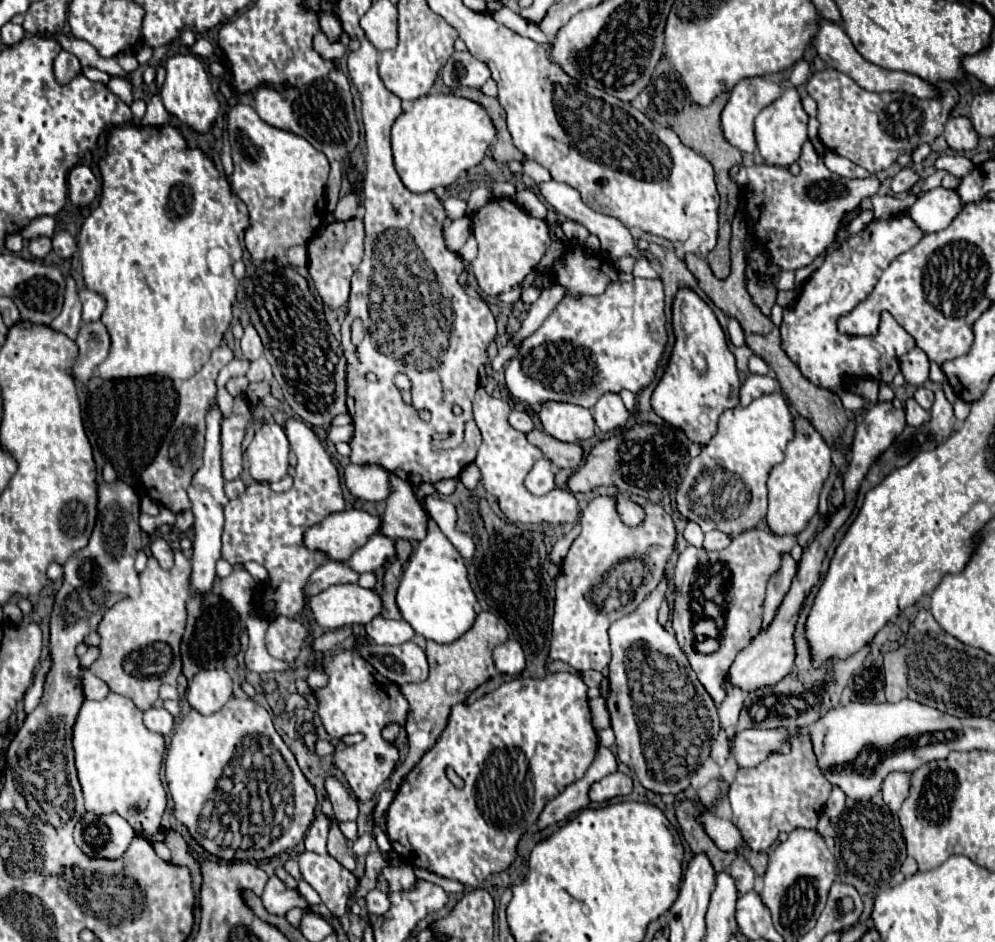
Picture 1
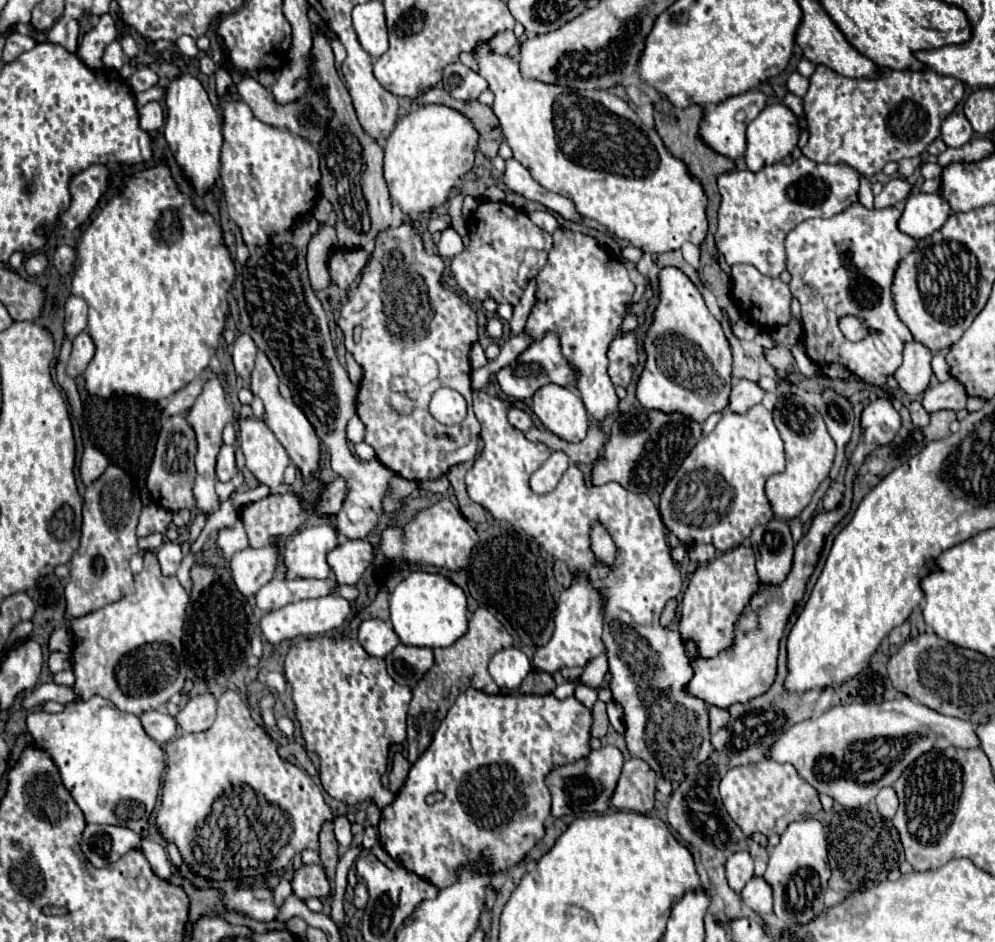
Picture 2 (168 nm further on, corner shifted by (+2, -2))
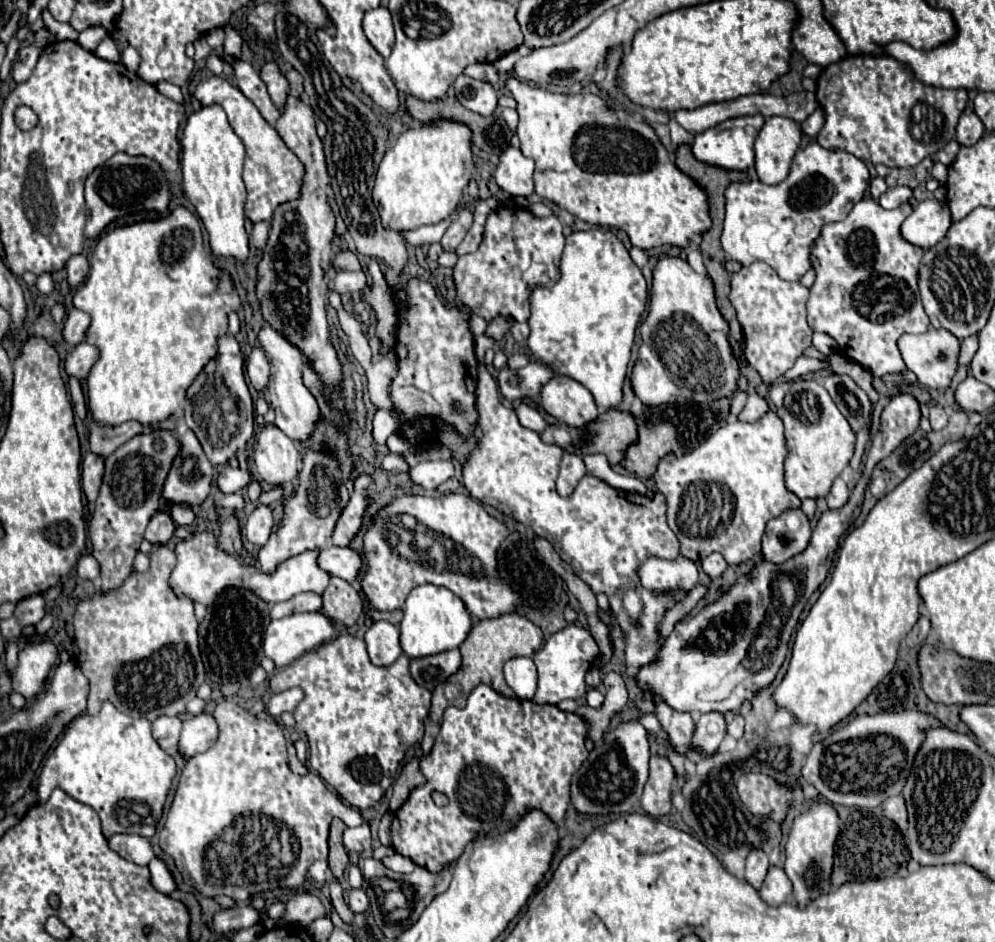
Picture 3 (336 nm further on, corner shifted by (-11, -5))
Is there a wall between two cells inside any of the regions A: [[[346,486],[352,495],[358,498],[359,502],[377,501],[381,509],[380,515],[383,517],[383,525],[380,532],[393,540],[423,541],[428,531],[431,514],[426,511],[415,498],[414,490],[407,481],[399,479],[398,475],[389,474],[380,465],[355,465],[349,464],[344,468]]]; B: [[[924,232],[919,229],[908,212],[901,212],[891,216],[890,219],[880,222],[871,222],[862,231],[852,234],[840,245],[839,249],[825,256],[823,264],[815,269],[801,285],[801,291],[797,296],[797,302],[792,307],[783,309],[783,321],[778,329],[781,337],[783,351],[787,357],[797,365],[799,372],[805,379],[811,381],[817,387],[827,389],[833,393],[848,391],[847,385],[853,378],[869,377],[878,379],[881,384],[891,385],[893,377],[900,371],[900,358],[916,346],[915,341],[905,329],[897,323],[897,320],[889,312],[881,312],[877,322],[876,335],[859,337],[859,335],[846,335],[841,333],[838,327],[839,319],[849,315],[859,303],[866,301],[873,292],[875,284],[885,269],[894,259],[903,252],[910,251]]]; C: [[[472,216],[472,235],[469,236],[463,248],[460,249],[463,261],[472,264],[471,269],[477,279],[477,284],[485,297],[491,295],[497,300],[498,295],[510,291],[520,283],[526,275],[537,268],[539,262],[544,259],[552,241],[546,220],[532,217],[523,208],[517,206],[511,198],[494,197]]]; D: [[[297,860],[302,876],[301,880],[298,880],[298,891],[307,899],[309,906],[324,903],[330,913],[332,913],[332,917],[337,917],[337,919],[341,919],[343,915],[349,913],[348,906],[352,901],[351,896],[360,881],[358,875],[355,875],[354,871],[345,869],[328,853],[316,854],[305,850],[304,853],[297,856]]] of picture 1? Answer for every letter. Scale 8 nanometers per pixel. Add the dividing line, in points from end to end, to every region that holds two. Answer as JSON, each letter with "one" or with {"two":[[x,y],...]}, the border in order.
{"A":{"two":[[390,474],[390,491],[382,505]]},"B":"one","C":{"two":[[472,234],[477,244],[477,253],[472,263]]},"D":{"two":[[301,878],[316,892],[322,902]]}}

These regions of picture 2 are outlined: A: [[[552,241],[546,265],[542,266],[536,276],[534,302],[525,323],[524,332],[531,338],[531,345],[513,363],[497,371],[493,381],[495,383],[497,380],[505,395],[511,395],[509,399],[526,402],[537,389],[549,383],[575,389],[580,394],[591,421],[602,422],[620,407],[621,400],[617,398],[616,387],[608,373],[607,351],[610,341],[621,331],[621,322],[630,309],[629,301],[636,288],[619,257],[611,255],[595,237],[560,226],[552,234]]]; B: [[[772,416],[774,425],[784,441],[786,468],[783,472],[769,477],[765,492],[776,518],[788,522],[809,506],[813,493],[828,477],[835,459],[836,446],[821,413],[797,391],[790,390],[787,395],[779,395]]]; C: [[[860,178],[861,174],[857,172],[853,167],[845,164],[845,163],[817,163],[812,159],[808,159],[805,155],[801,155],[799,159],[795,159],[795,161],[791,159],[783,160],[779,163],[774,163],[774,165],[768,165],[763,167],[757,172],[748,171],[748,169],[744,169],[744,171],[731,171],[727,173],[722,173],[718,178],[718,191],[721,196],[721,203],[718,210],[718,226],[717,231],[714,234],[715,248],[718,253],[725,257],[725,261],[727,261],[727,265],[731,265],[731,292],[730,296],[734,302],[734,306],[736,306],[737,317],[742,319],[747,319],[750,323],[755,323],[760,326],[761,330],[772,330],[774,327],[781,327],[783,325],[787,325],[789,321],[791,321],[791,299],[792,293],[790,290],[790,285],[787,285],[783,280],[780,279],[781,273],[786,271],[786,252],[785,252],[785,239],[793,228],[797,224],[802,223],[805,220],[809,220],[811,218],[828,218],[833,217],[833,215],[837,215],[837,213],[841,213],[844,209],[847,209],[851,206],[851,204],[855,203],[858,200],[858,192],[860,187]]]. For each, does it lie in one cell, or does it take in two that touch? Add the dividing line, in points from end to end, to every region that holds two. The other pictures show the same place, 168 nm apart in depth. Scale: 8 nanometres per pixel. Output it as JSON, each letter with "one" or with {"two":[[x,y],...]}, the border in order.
{"A":{"two":[[532,342],[539,340],[548,331],[557,337],[560,353],[574,372],[575,388]]},"B":"one","C":{"two":[[732,266],[738,263],[752,264],[764,274],[779,278]]}}

